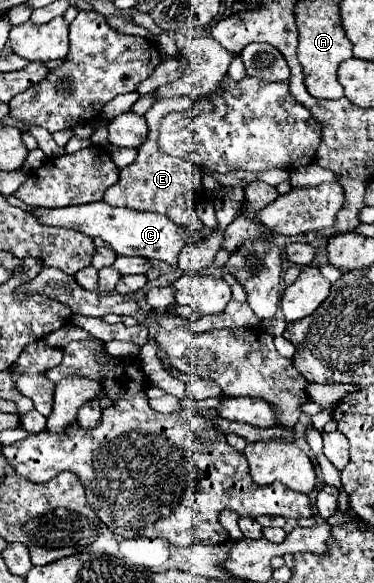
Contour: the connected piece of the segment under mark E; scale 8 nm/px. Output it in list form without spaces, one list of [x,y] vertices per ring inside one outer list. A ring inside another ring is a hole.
[[[170,97],[170,99],[160,99],[156,101],[148,113],[144,115],[146,123],[148,123],[148,139],[138,147],[138,157],[132,165],[124,167],[120,173],[120,181],[116,185],[112,185],[110,189],[106,189],[104,193],[104,201],[112,207],[128,207],[128,209],[150,209],[156,213],[166,213],[166,207],[170,207],[170,219],[176,221],[176,199],[184,197],[192,197],[192,193],[202,193],[202,173],[196,165],[192,165],[190,161],[166,155],[160,151],[158,147],[158,129],[162,119],[172,113],[172,111],[186,111],[190,109],[190,97]]]

